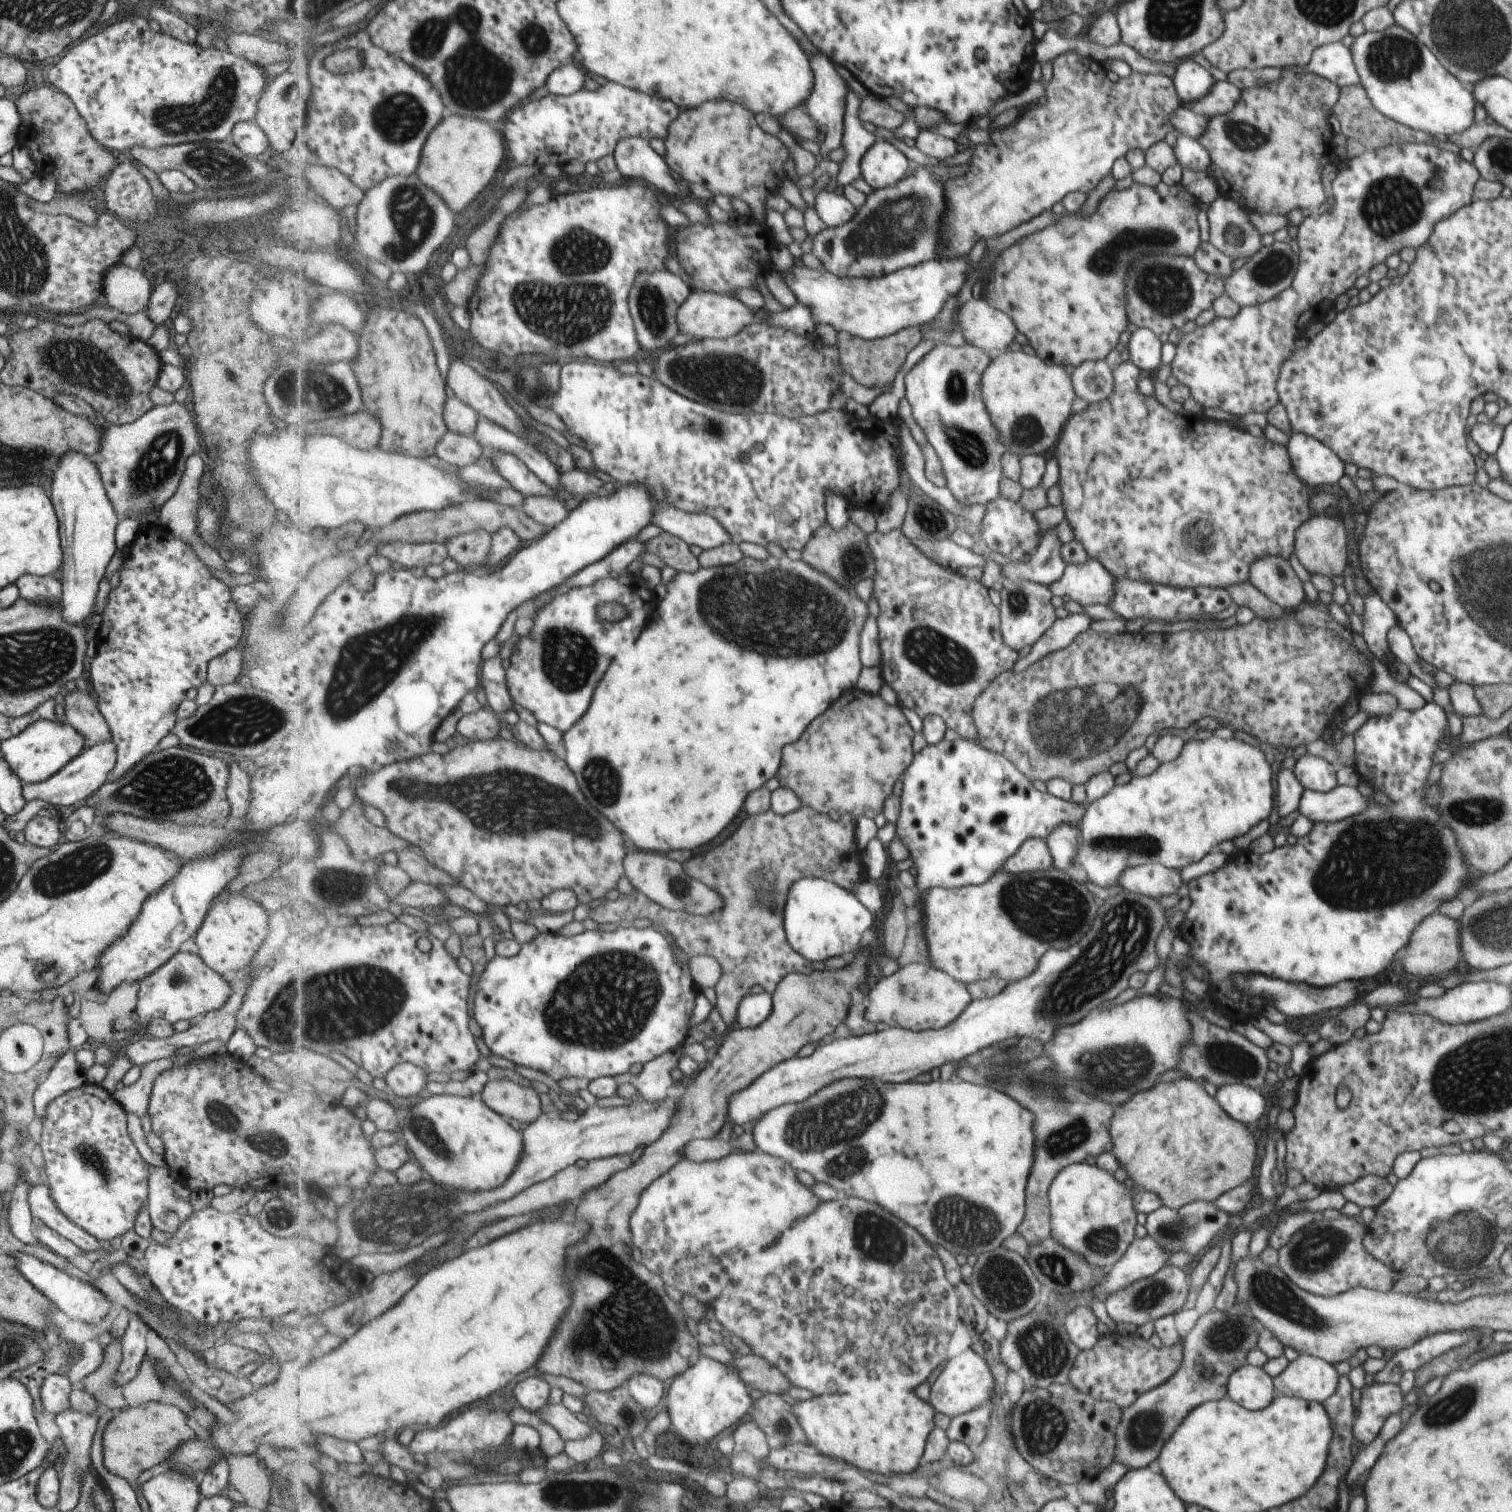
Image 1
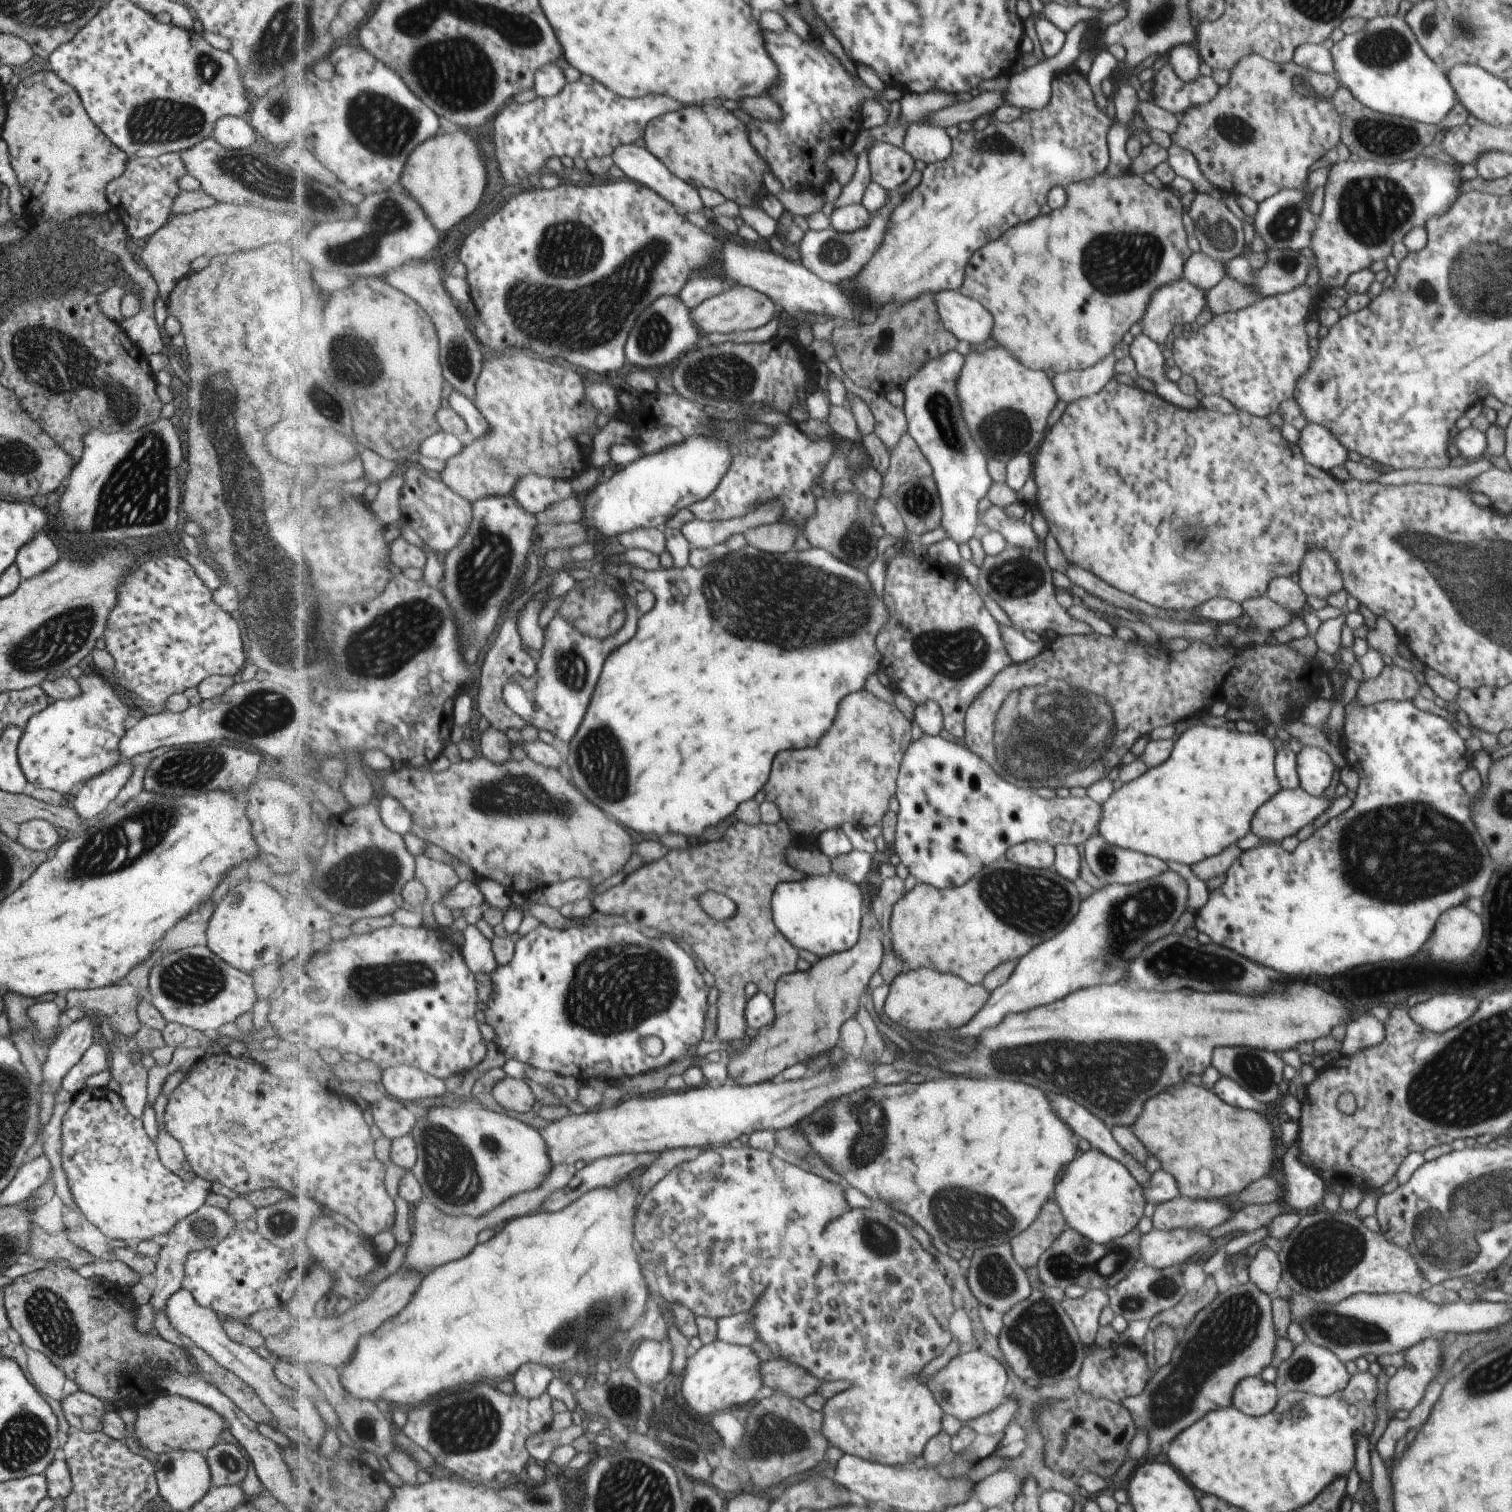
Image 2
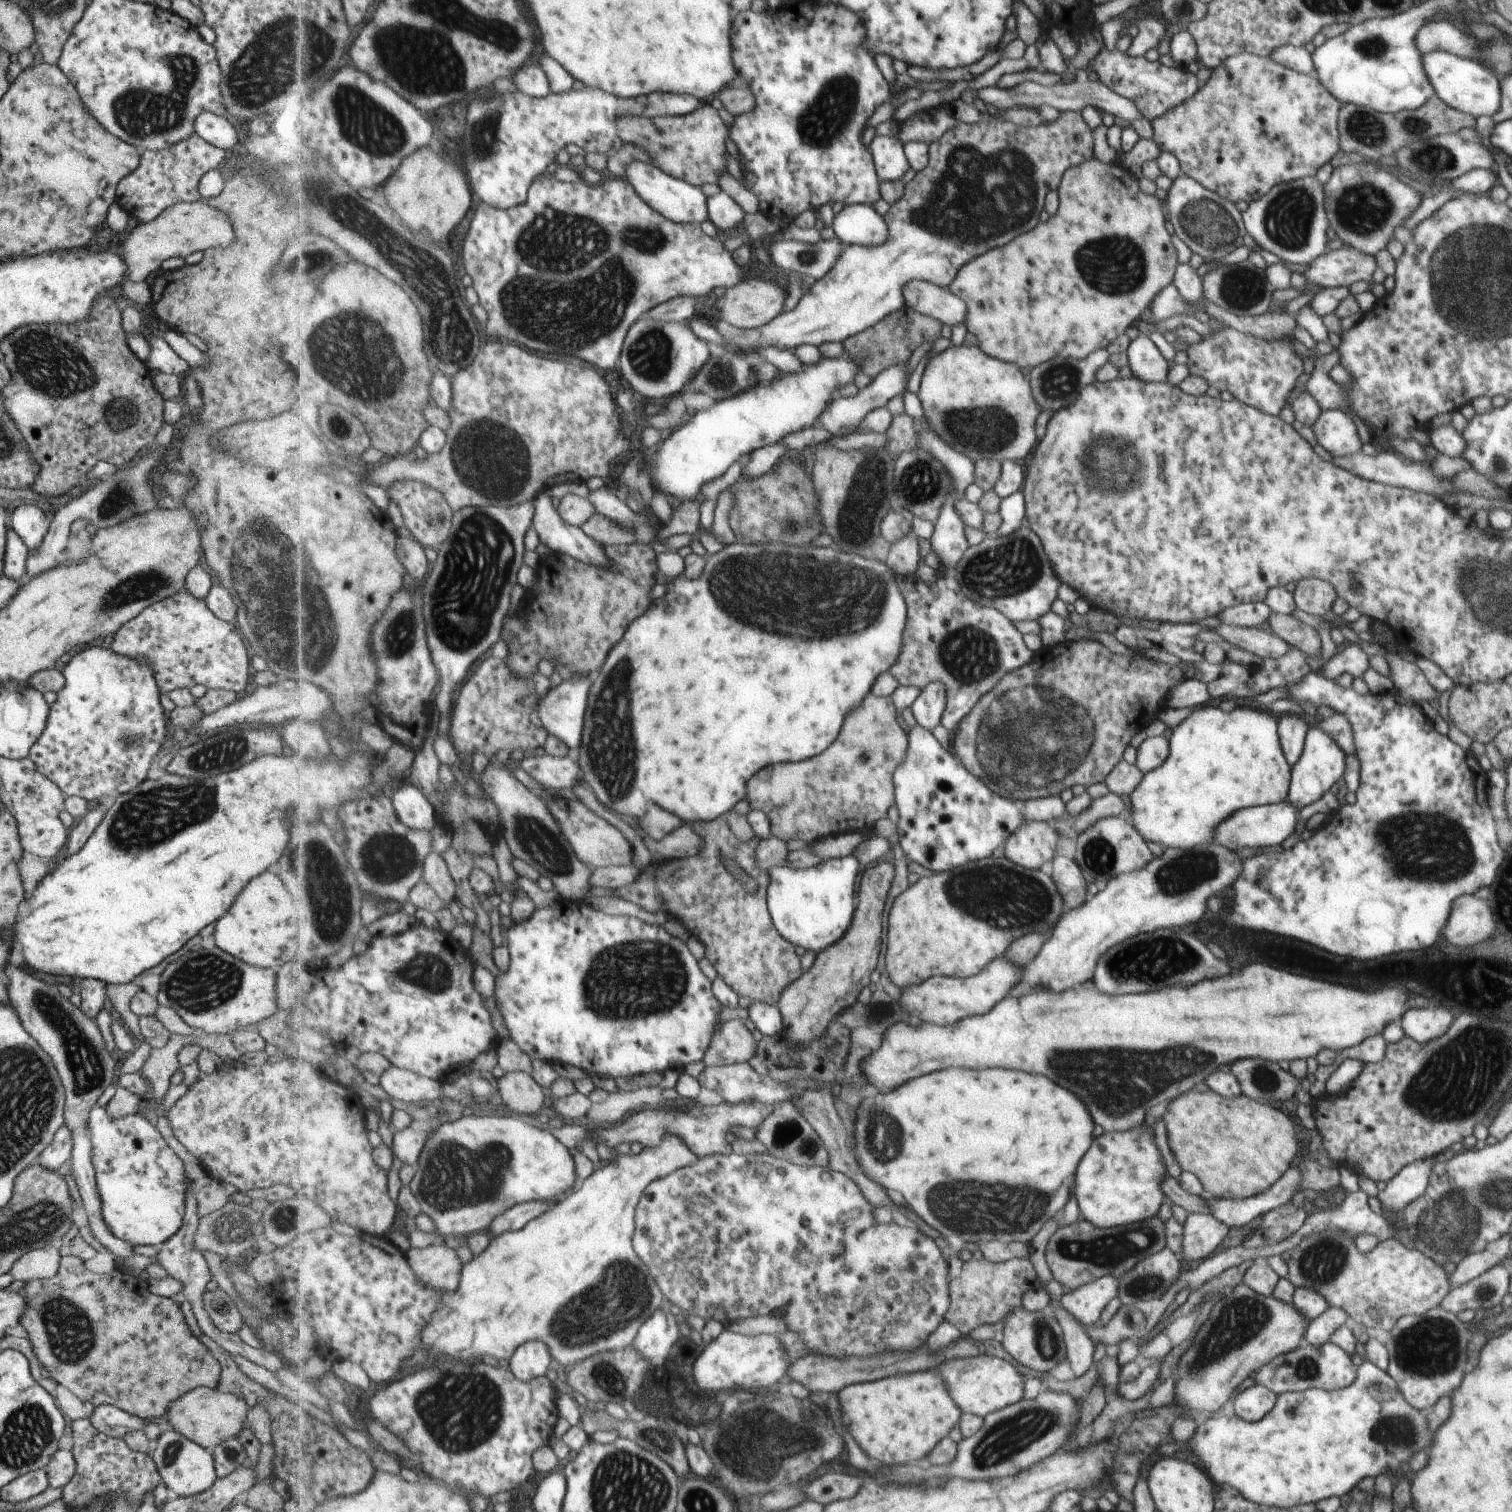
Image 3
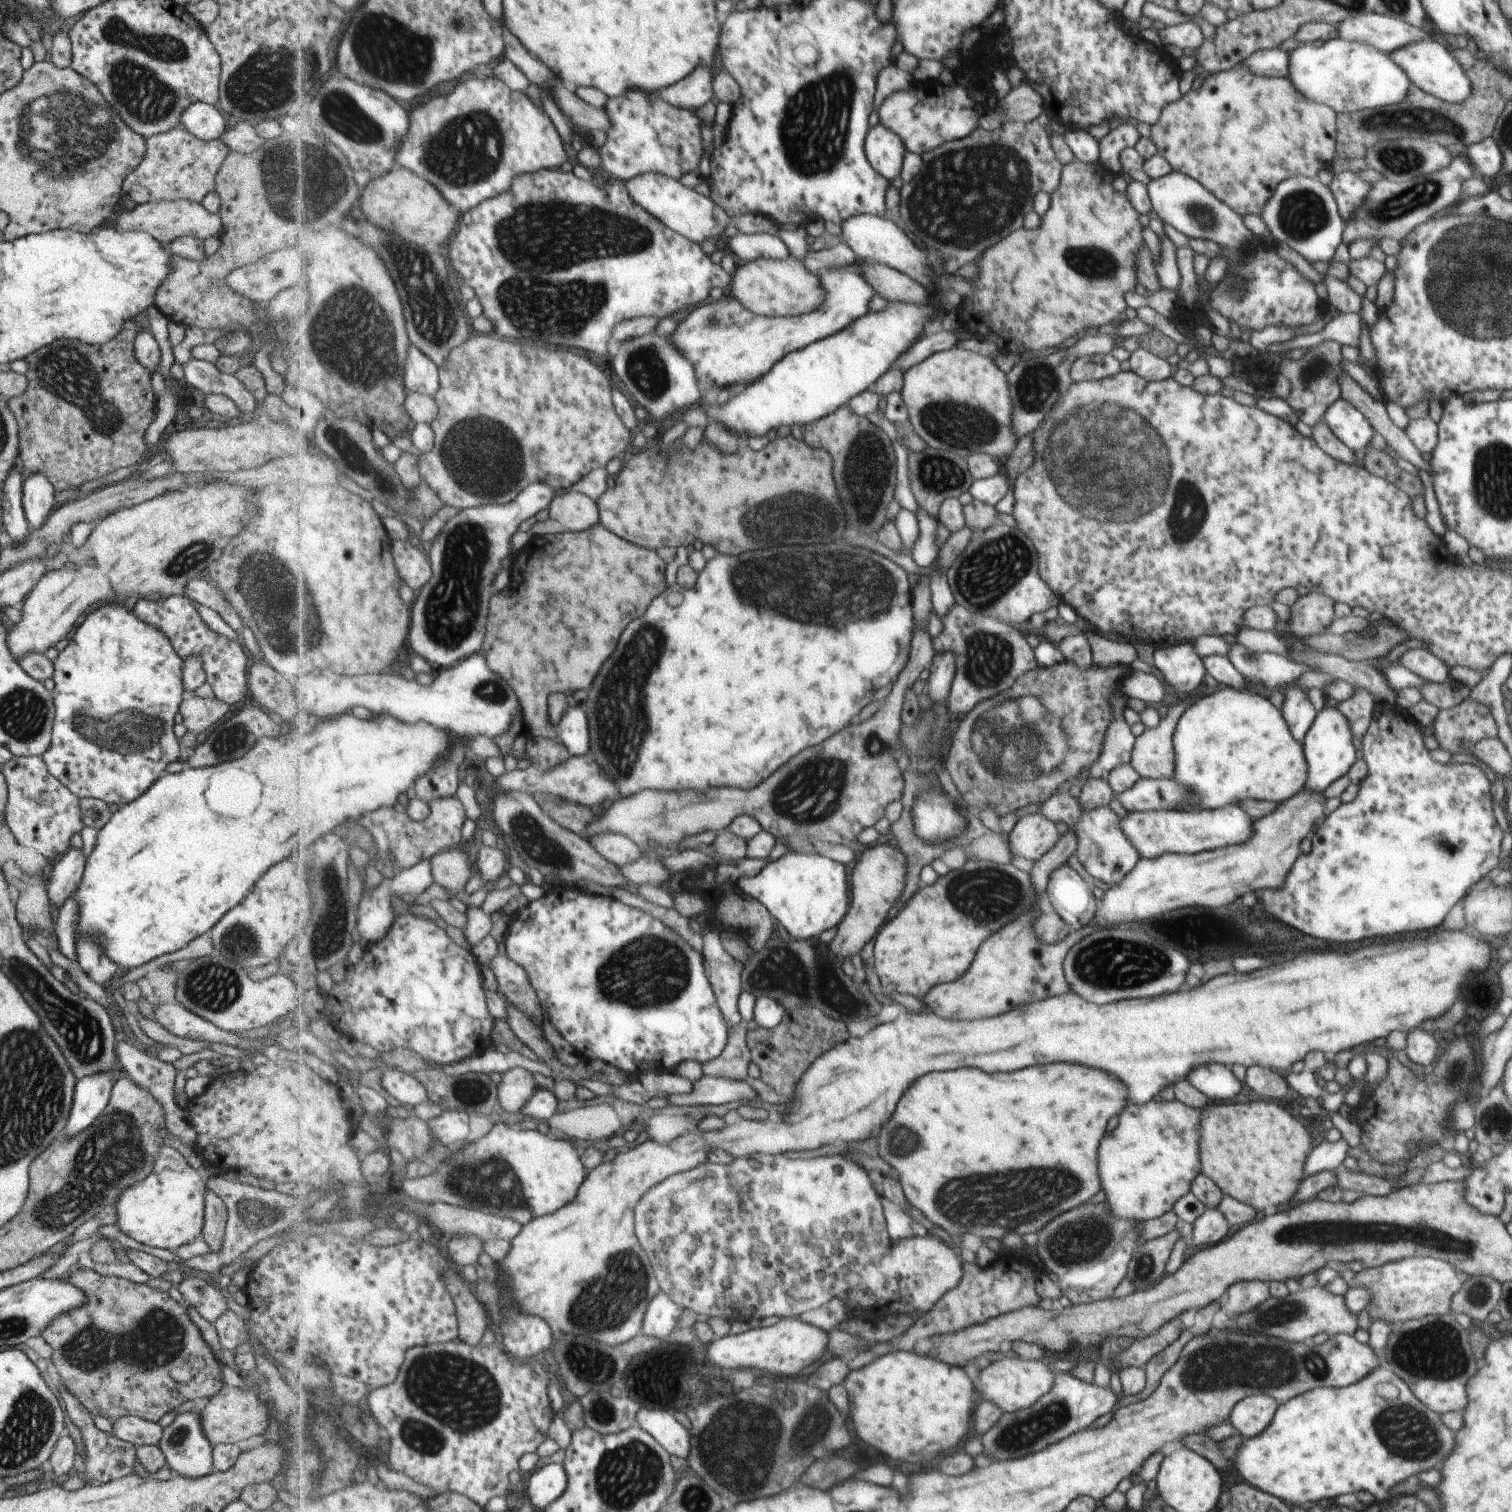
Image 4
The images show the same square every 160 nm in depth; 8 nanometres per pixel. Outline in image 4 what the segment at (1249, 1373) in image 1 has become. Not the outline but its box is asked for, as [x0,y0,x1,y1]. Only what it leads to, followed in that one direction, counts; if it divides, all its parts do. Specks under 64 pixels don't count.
[1229,1393,1277,1439]

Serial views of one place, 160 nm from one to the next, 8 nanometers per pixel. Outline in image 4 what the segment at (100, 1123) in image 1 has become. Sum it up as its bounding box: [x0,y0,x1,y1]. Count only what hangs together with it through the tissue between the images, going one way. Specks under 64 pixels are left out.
[112,1145,211,1252]

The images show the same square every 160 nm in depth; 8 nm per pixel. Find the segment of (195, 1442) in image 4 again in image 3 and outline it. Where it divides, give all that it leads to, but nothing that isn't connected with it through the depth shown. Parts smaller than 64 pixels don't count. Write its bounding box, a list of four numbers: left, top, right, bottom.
[150,1426,216,1497]

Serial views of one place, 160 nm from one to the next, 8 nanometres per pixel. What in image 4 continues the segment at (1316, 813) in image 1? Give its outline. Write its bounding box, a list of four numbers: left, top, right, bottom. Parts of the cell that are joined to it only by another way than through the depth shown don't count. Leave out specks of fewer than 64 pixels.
[1118,805,1254,860]

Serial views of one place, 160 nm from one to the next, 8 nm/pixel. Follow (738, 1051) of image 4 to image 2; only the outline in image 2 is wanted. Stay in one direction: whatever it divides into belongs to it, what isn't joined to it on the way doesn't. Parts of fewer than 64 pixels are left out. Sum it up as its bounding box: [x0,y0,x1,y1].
[593,820,805,1050]

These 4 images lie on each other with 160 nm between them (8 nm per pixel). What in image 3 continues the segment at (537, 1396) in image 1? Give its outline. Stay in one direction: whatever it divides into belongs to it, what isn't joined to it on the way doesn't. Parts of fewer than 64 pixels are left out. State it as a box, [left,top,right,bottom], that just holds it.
[509,1340,552,1382]

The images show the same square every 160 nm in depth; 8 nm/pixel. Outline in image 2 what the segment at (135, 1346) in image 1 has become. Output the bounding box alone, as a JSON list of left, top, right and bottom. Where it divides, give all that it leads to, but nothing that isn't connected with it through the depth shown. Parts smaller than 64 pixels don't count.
[149,1205,236,1312]

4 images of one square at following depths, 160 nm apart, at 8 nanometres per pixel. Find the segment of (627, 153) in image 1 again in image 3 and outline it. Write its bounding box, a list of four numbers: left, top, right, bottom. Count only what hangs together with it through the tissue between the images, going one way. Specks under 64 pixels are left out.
[627,161,709,225]

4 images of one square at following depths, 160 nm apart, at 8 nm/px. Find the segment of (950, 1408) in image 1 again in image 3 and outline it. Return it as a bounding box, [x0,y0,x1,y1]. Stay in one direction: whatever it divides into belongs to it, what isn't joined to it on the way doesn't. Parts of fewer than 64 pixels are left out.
[931,1354,1024,1418]

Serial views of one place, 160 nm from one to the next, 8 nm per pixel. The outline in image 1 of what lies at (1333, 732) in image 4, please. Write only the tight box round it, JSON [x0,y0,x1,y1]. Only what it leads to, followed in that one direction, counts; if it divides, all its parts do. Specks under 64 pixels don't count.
[1292,755,1335,793]

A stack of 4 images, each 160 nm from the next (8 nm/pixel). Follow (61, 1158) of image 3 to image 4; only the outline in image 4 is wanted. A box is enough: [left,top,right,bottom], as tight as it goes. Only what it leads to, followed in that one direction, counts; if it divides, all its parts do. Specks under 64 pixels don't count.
[61,1071,115,1139]

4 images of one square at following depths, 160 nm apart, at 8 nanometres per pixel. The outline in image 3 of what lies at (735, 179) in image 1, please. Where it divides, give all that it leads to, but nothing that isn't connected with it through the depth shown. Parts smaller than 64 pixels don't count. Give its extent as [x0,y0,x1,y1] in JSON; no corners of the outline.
[618,103,731,186]

